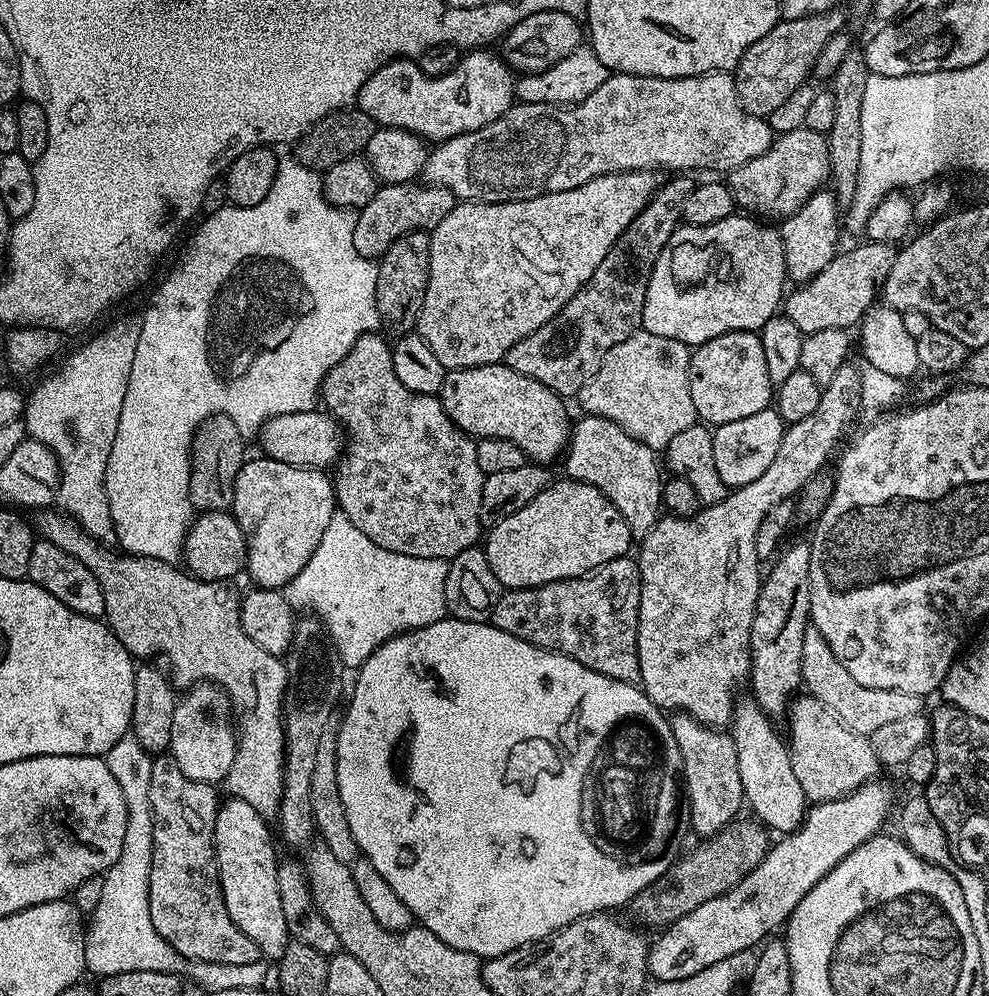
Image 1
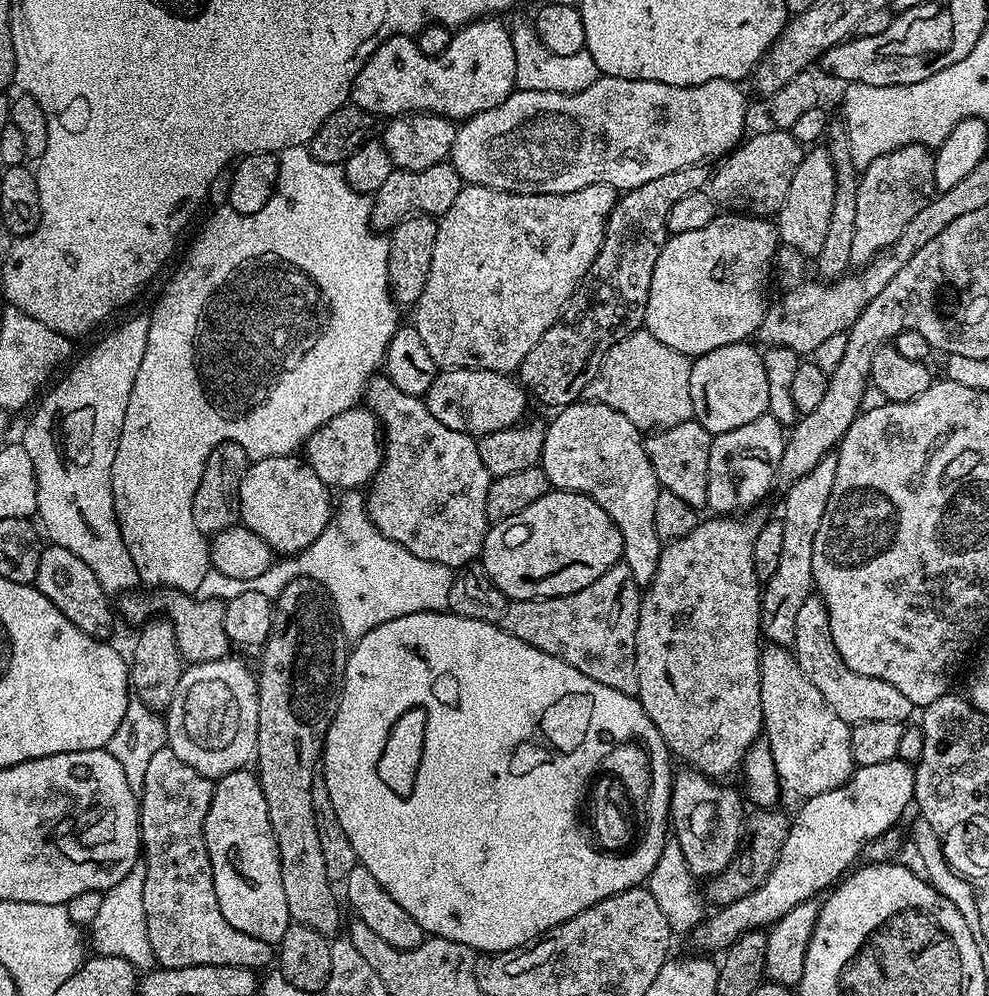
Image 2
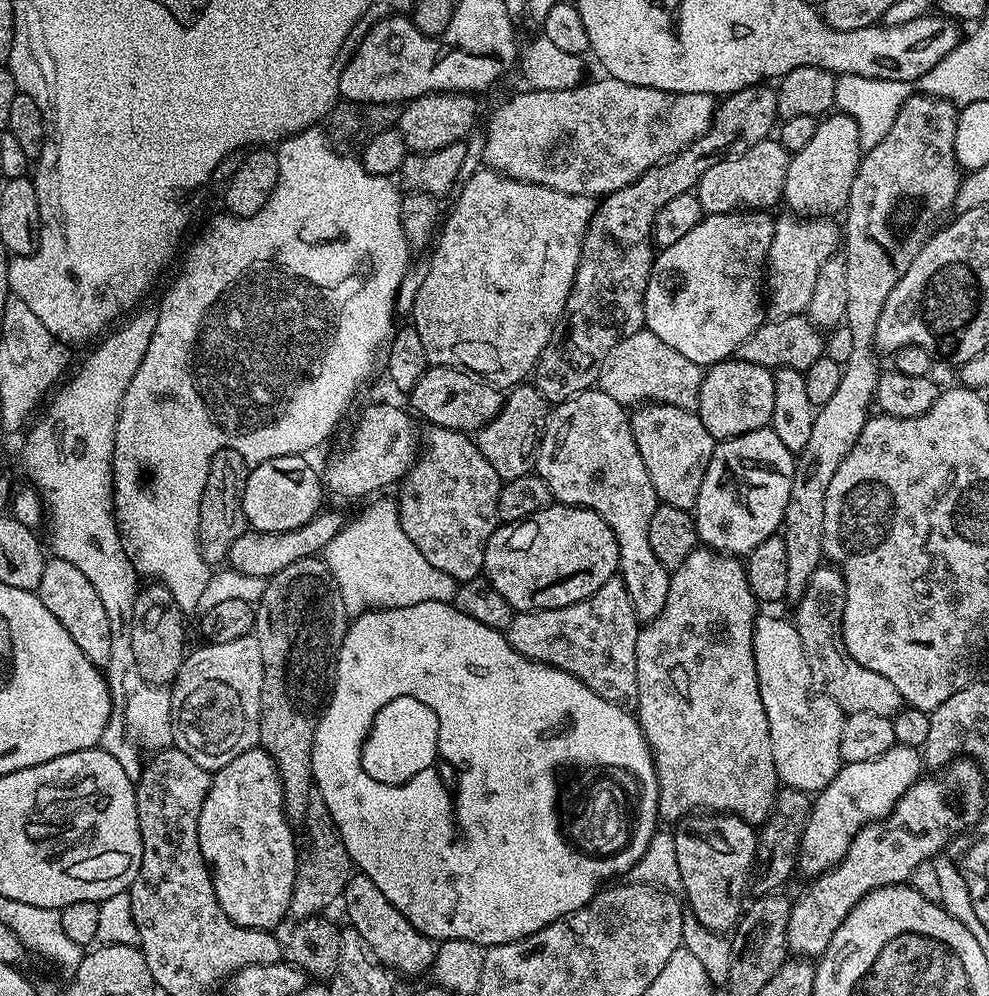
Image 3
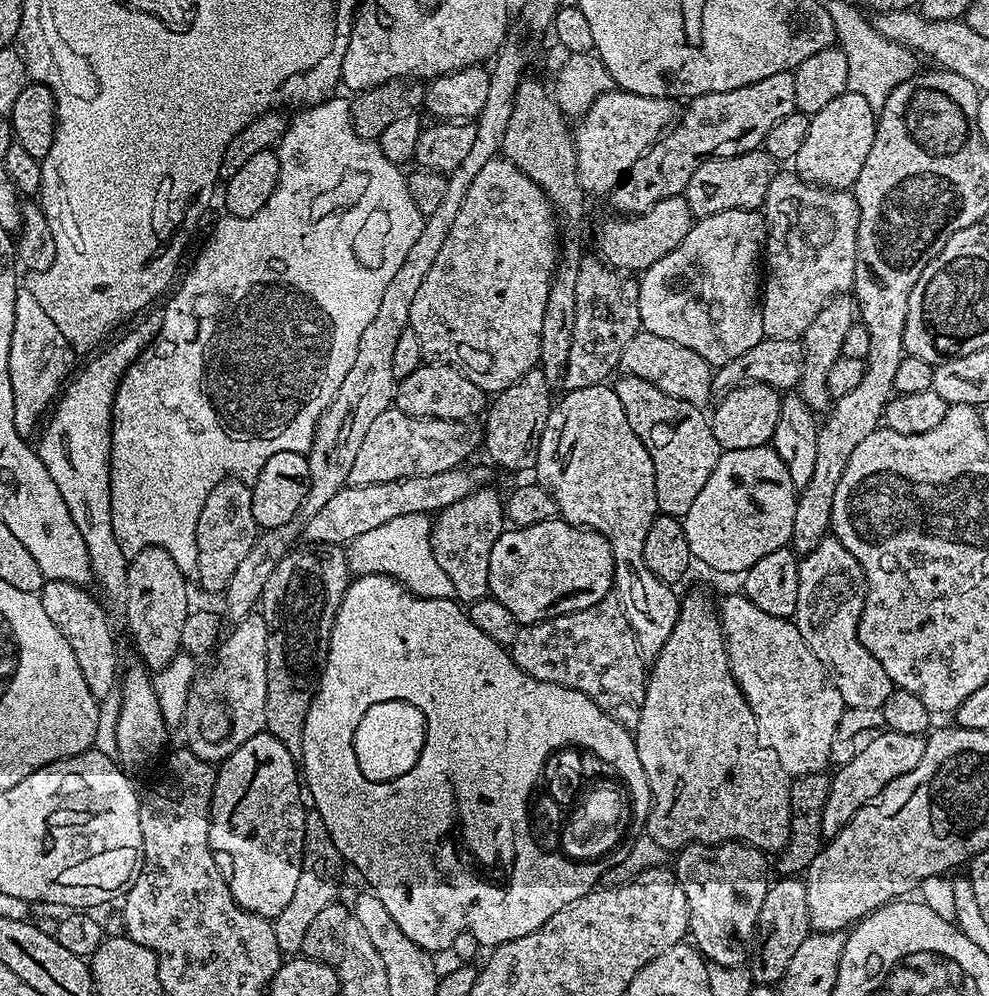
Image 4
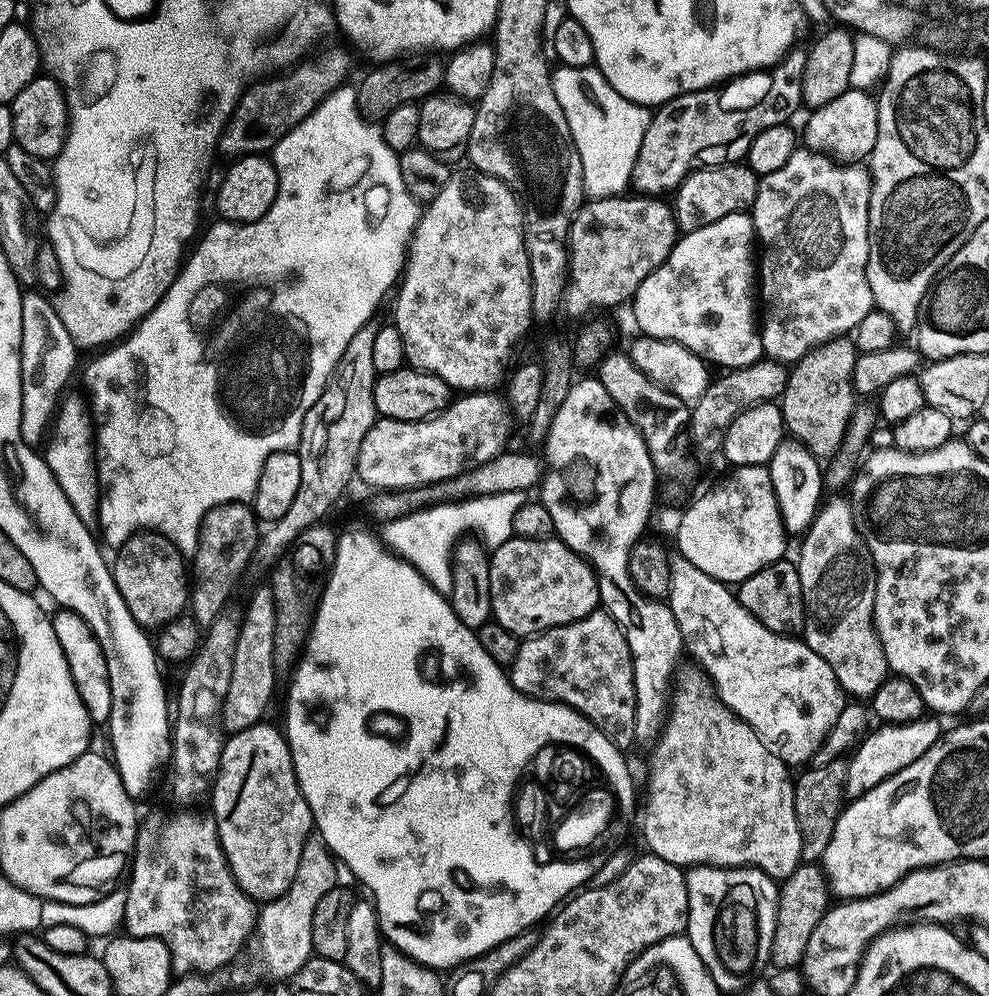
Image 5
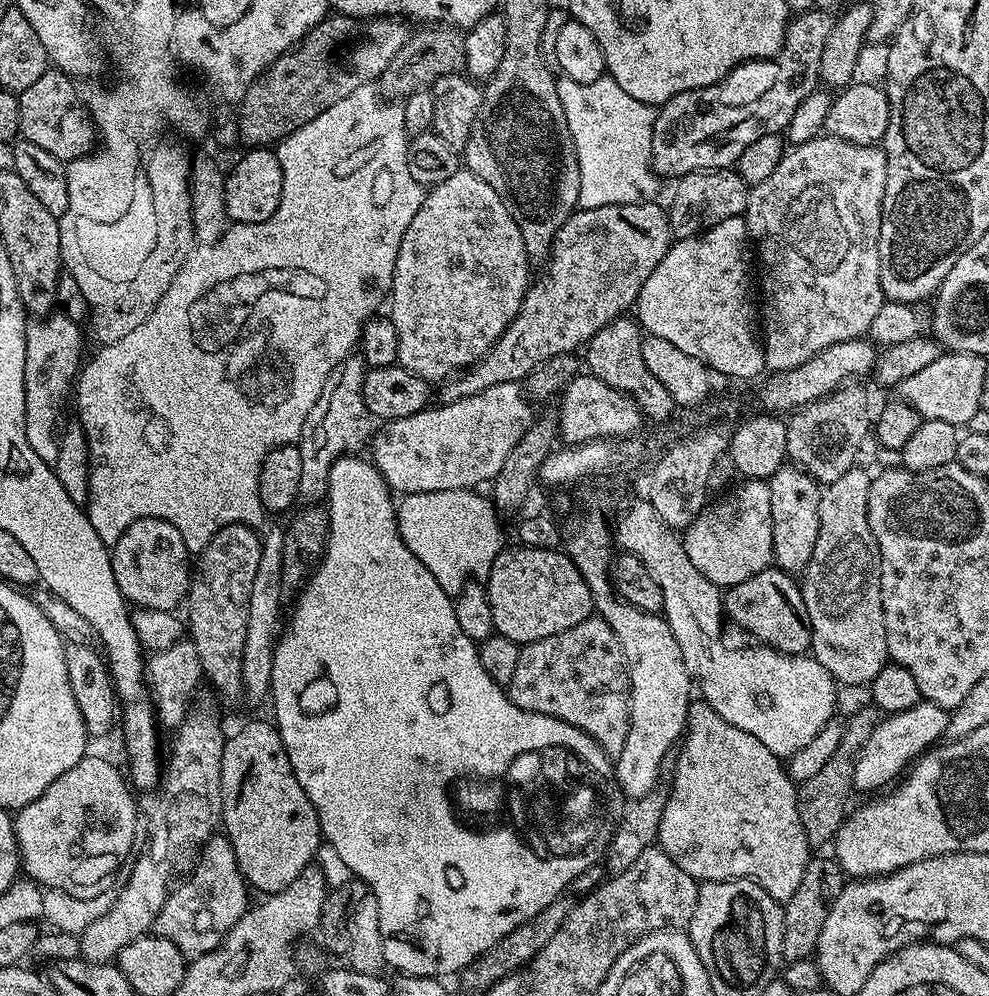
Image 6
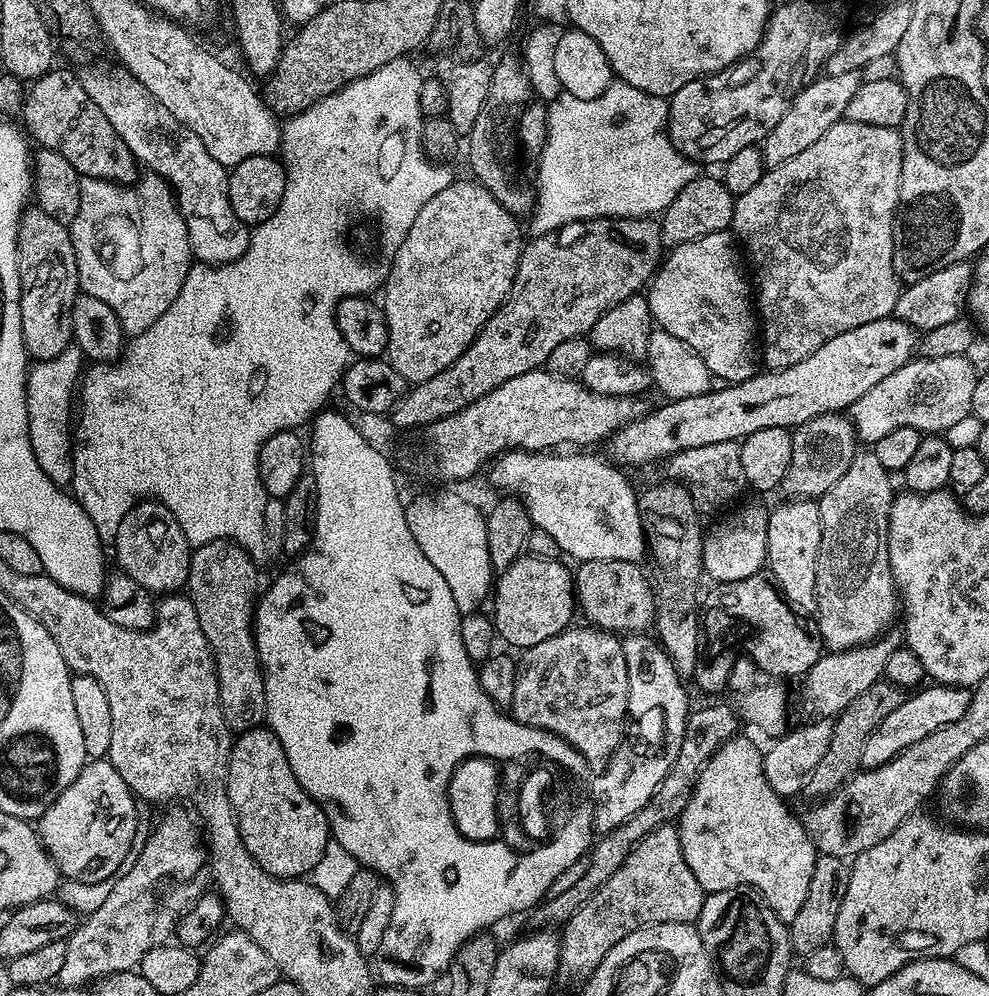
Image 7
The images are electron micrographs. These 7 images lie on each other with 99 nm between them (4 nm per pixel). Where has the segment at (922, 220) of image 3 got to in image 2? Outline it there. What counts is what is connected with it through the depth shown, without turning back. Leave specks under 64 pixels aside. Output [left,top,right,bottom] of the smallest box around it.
[760,144,937,646]

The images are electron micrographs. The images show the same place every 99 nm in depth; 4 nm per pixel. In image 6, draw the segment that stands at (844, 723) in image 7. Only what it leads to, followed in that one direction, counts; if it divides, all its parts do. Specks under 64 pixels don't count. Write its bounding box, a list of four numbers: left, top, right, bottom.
[796,707,882,845]

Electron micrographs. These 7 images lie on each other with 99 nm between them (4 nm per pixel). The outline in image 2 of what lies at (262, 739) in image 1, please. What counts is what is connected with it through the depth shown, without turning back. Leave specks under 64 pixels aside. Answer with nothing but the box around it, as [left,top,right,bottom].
[118,588,230,664]

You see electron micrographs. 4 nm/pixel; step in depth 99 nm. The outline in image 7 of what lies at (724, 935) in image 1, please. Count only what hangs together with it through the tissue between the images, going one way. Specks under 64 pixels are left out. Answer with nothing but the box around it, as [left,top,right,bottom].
[862,683,972,767]

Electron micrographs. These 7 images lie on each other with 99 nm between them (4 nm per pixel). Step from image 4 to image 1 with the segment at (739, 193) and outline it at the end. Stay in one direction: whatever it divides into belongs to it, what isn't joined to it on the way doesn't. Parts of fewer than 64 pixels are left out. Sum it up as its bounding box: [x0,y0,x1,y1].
[726,127,830,218]

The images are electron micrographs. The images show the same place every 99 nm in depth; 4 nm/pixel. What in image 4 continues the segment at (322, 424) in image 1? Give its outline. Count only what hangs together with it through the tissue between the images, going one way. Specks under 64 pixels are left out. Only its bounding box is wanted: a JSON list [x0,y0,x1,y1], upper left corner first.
[348,406,478,486]

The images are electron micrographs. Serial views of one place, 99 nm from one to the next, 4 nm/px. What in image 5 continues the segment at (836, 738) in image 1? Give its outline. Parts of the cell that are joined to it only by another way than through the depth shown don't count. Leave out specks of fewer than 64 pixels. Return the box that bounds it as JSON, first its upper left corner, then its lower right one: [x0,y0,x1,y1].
[666,555,846,766]

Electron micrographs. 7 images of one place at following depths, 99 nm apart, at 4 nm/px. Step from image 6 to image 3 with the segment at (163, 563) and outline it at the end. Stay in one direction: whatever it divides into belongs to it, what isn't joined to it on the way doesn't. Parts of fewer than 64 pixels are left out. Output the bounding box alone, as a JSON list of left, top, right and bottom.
[132,582,186,686]

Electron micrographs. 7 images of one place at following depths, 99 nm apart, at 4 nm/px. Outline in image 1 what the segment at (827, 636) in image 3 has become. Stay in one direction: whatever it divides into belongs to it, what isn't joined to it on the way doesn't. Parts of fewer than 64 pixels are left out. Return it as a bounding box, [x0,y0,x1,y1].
[800,626,921,737]

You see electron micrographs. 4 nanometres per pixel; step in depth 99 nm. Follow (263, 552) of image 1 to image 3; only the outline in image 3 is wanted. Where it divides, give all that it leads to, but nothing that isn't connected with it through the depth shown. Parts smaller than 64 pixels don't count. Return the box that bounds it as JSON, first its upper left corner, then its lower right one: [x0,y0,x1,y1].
[242,455,326,532]

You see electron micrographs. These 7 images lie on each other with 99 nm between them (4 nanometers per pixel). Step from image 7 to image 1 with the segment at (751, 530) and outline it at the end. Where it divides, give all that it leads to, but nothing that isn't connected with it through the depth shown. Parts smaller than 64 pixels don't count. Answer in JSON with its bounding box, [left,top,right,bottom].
[712,406,785,490]

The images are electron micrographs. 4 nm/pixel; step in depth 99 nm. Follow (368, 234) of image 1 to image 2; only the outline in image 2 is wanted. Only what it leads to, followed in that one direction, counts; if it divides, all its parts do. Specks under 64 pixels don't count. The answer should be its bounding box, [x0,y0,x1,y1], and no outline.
[371,162,461,230]

